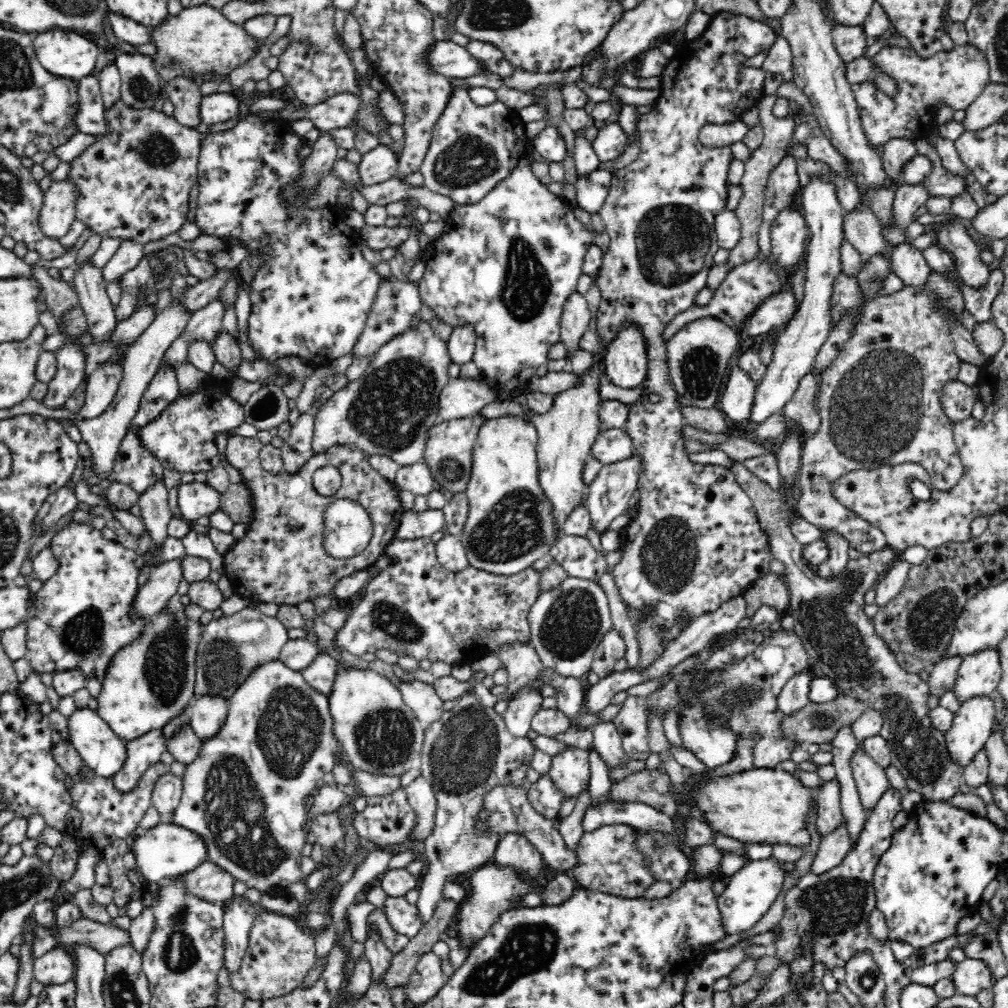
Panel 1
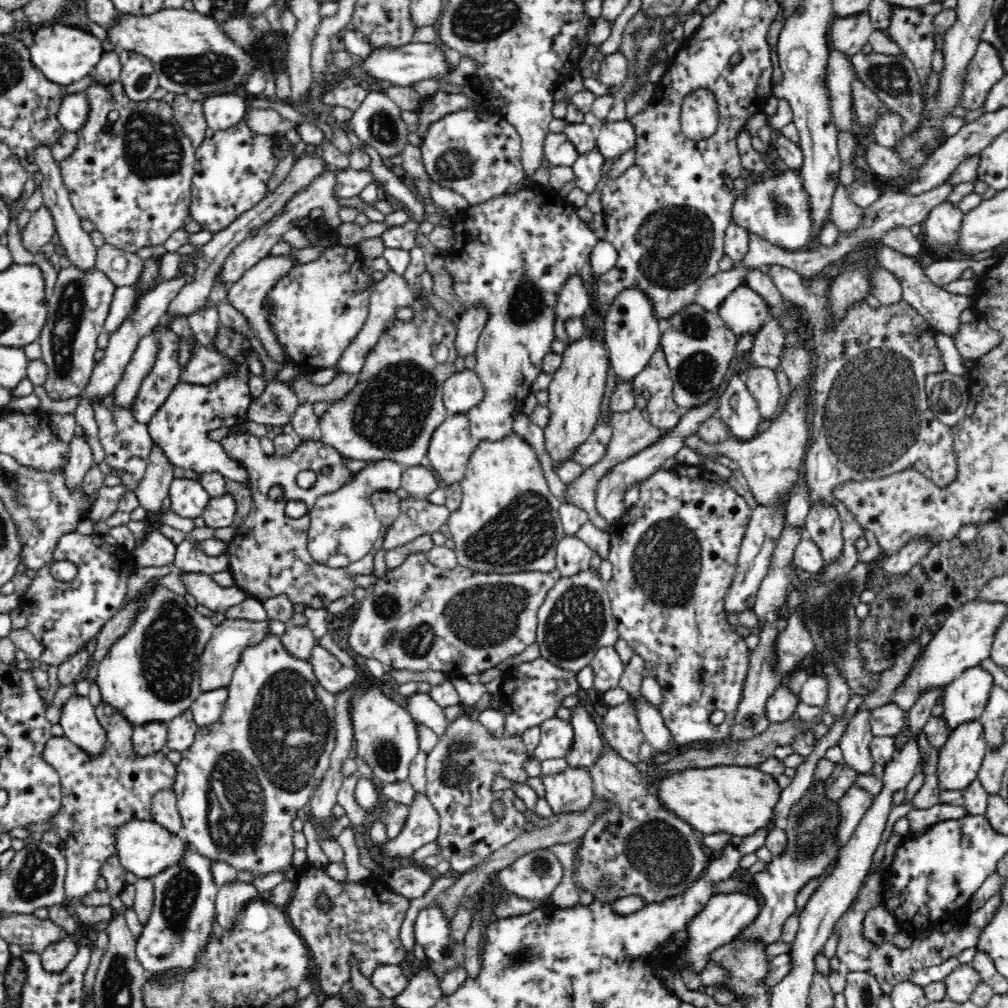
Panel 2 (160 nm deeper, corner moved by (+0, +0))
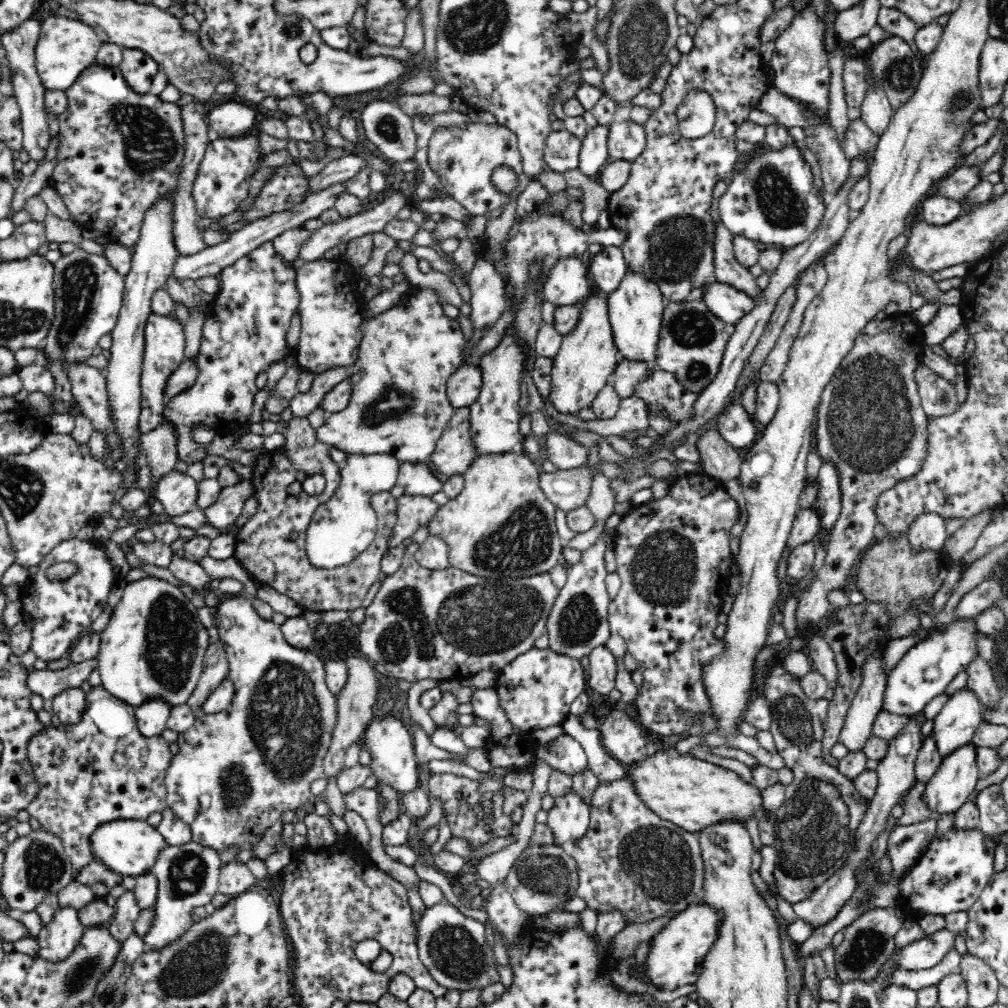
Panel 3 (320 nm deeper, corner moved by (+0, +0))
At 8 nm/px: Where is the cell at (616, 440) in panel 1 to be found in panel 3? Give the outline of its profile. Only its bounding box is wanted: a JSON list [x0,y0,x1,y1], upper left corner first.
[545,430,589,470]

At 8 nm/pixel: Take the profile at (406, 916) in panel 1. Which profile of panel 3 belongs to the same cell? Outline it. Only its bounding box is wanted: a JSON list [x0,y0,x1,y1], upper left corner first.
[418,901,500,990]

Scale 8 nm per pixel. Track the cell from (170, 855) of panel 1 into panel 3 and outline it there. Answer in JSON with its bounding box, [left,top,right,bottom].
[88,820,166,876]

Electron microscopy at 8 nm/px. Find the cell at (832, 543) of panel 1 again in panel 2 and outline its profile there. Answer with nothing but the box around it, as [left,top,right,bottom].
[805,502,843,564]

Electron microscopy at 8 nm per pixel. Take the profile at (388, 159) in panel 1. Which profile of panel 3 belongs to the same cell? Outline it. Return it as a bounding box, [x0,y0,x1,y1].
[173,183,345,281]

